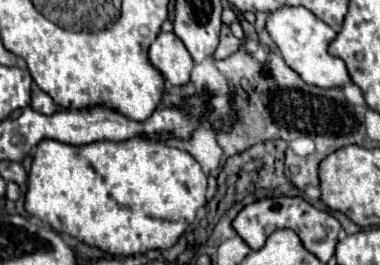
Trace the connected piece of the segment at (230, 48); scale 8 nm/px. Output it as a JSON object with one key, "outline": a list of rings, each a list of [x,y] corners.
{"outline":[[[221,25],[219,47],[217,47],[217,51],[215,51],[213,57],[215,57],[215,59],[225,59],[225,57],[229,57],[231,53],[235,53],[243,43],[245,43],[245,39],[237,39],[227,25]]]}

